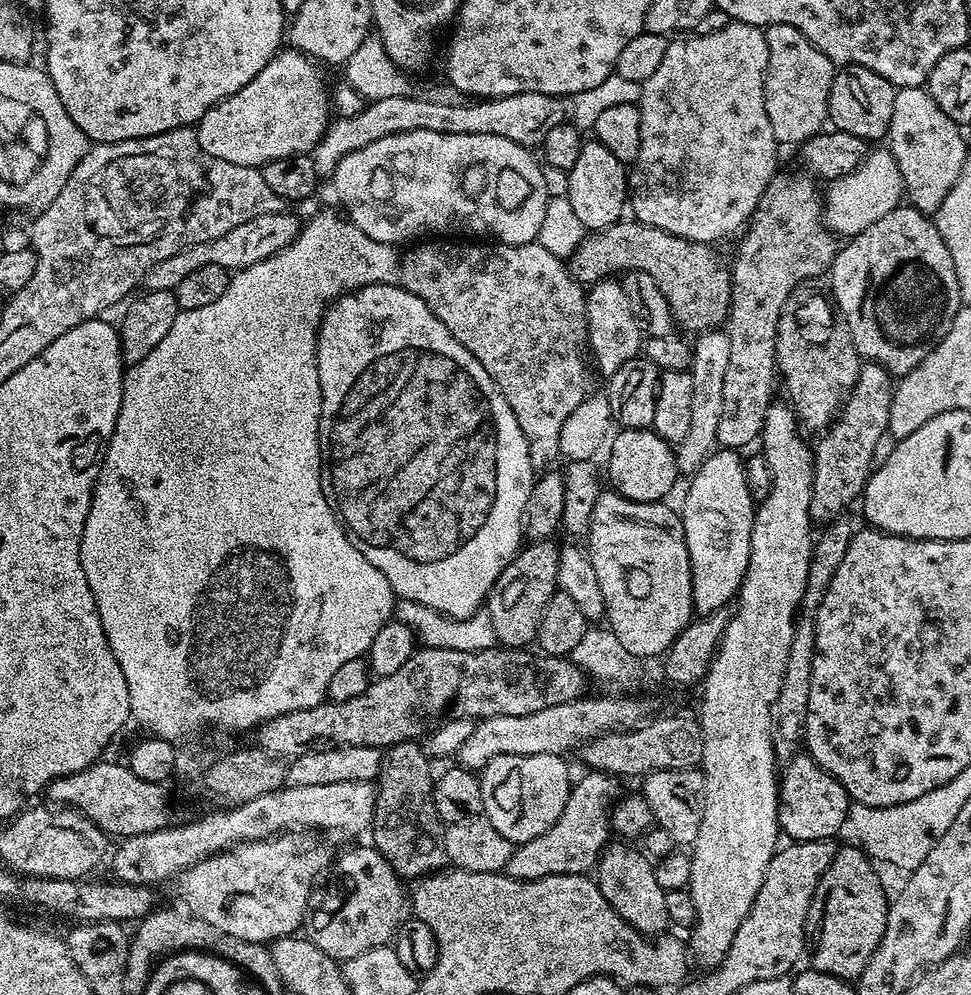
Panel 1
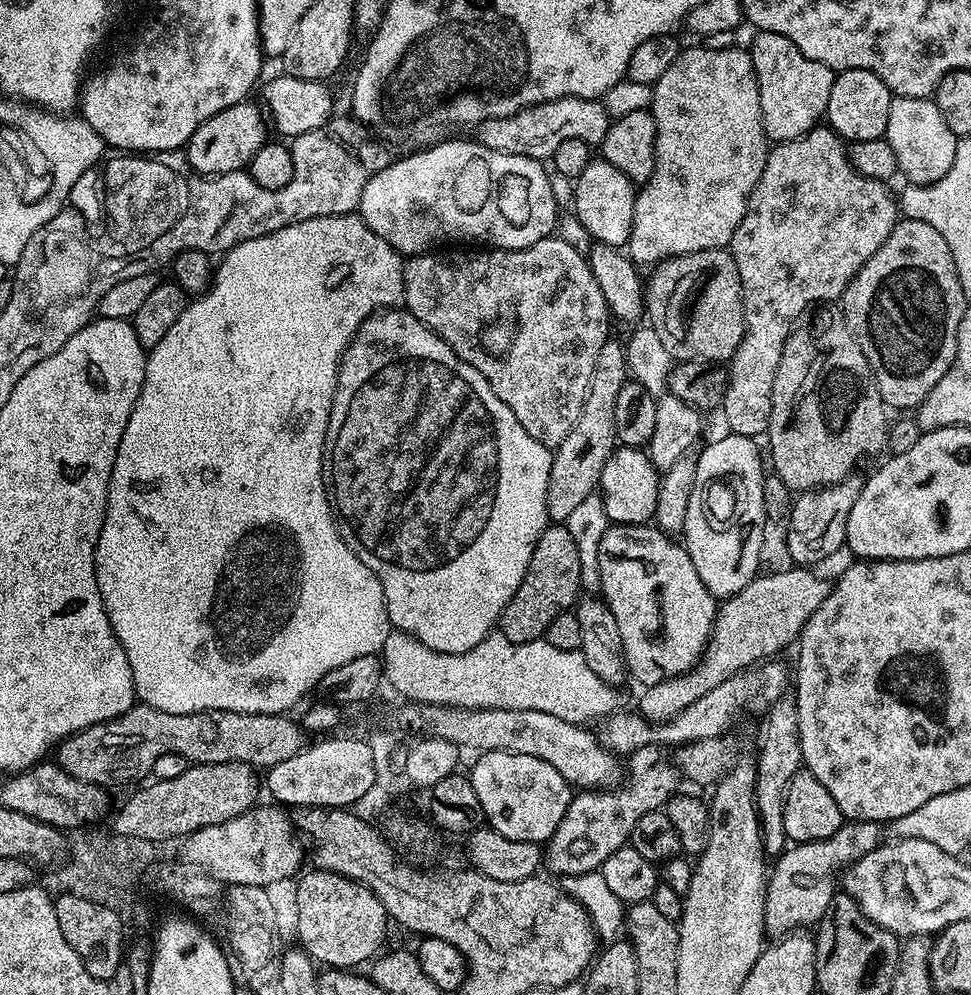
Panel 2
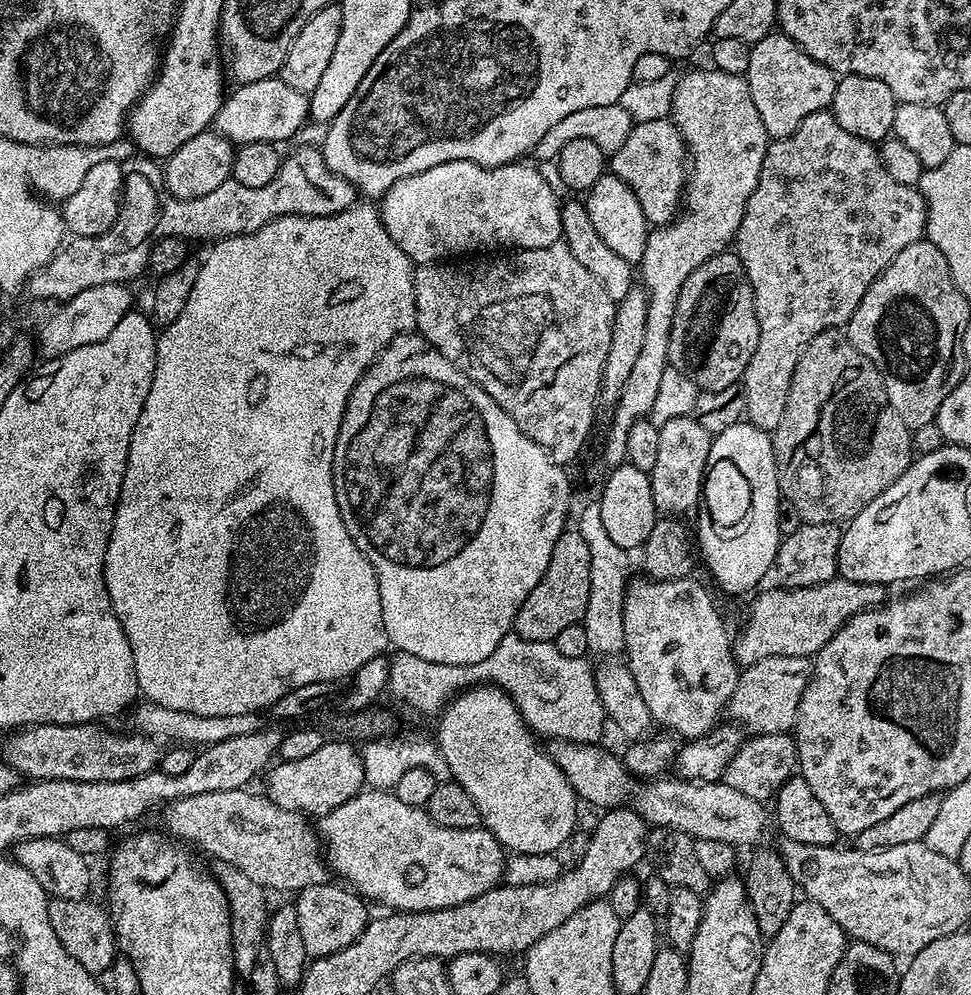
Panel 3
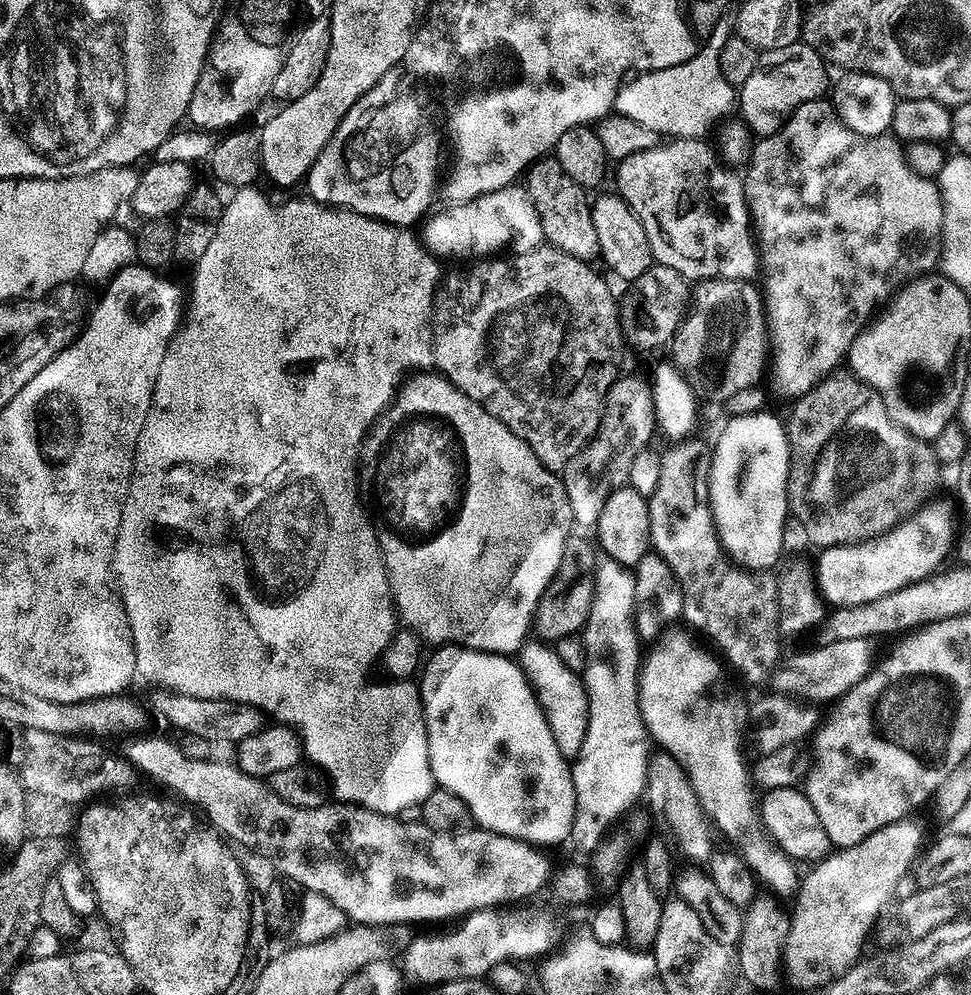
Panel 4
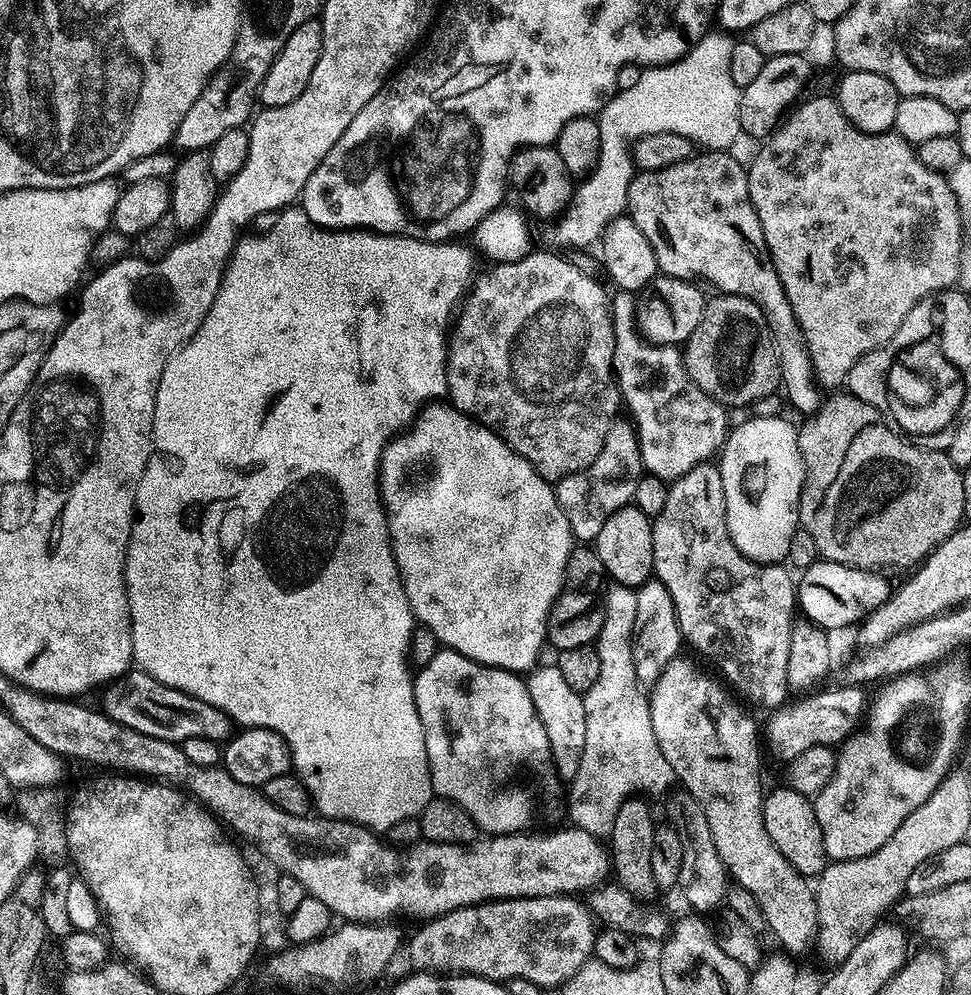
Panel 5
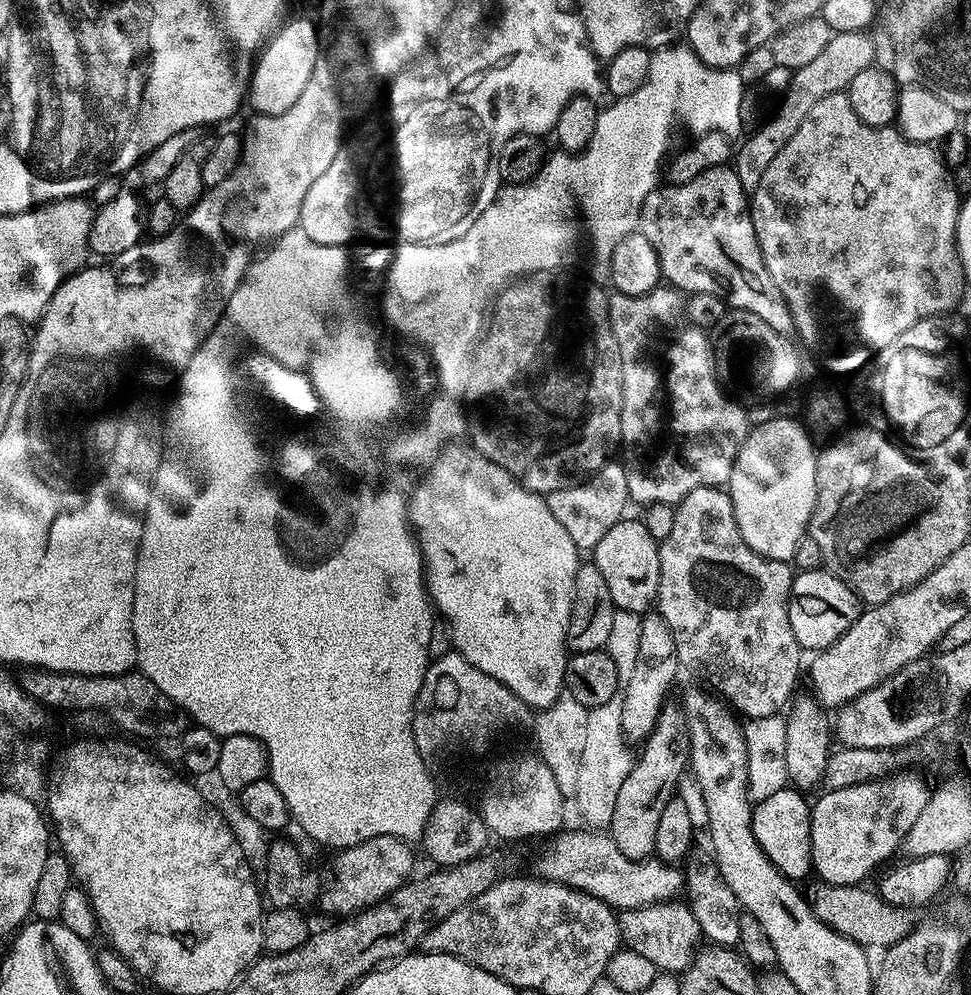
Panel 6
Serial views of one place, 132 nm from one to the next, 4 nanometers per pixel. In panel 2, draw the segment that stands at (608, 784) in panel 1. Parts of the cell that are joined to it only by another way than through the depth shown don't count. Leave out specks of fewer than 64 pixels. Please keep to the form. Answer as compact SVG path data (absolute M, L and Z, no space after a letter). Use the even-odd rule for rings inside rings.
M655 744L642 746L627 757L626 775L619 786L613 786L607 790L577 791L566 806L566 814L562 818L562 822L558 822L558 830L554 830L552 837L546 841L546 847L542 852L543 859L546 861L546 868L552 872L557 872L557 877L560 878L594 872L600 870L603 863L616 850L627 845L632 839L632 832L638 826L642 814L663 809L669 798L677 795L678 768L673 761L672 764L668 761L668 756L664 752L667 751Z

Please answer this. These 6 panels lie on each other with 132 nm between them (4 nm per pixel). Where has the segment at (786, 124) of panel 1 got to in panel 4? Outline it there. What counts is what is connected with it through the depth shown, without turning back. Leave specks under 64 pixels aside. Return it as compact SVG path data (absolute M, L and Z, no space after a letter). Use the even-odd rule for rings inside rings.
M797 42L790 46L765 48L759 53L750 78L738 88L739 115L746 121L751 135L759 138L777 132L802 102L819 100L829 91L829 65L809 44Z

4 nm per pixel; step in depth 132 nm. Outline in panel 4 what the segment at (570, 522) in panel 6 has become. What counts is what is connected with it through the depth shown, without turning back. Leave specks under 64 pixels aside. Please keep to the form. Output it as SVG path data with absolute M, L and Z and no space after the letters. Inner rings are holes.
M621 375L610 386L604 399L600 425L581 452L566 462L562 473L566 498L570 498L573 521L584 530L595 529L598 514L606 506L606 498L614 490L625 487L630 478L630 466L642 449L653 443L652 431L657 431L656 406L652 401L652 386L640 376Z

